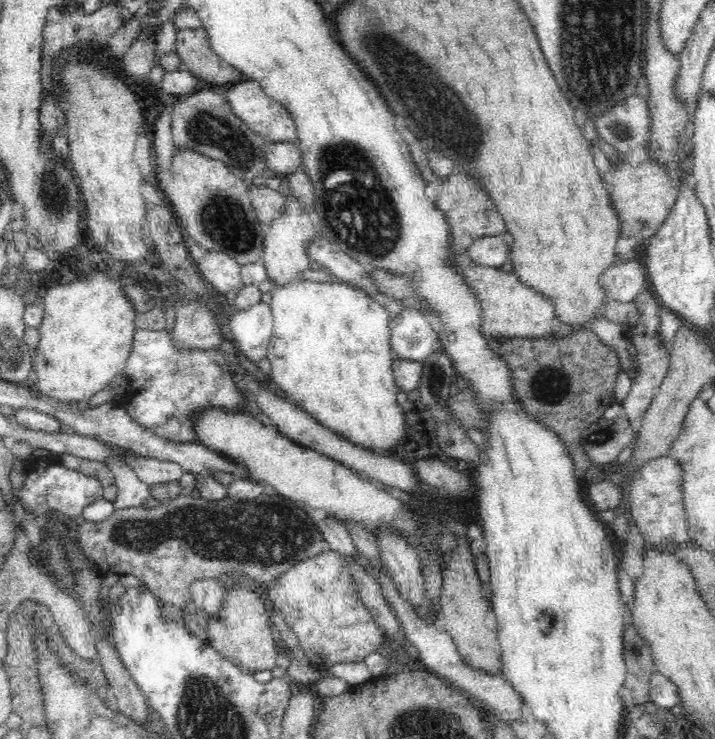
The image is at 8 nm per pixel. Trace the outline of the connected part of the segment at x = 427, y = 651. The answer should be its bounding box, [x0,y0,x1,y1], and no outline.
[374,570,534,723]

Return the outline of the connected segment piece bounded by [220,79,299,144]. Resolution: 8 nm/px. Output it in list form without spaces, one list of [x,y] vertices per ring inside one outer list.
[[[243,79],[240,82],[226,85],[220,90],[222,94],[224,94],[224,97],[226,97],[228,105],[232,107],[234,114],[238,116],[242,122],[245,122],[250,127],[250,130],[265,137],[268,143],[294,142],[298,144],[299,138],[296,123],[292,115],[286,110],[286,107],[282,106],[282,103],[266,95],[259,82]]]

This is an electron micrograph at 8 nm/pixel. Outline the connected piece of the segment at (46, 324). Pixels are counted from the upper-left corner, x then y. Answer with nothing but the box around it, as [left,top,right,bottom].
[31,270,138,404]

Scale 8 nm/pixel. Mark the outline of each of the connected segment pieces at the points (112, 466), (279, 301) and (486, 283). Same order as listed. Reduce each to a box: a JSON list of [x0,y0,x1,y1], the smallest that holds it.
[[105,457,151,508],[267,279,405,454],[453,252,555,339]]

